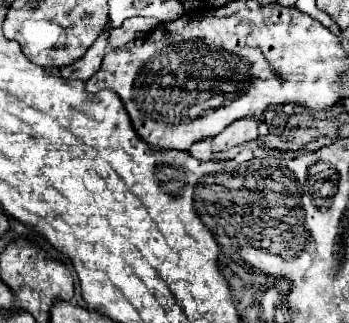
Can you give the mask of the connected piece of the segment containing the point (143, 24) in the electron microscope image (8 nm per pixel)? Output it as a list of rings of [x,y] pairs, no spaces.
[[[132,17],[126,19],[122,26],[108,30],[110,48],[120,48],[136,39],[138,33],[148,34],[161,23],[155,17]]]

